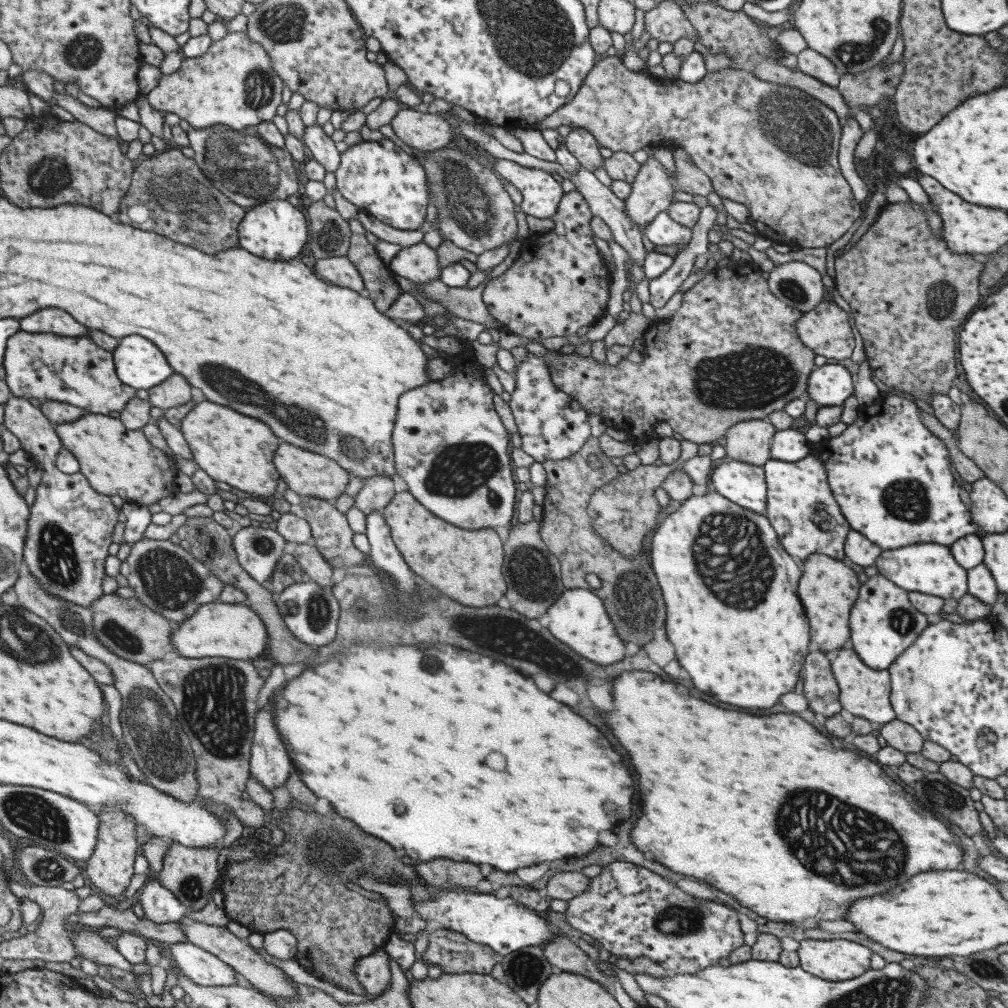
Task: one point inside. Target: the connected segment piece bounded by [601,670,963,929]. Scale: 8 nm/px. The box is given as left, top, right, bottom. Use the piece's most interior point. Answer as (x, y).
(730, 798)

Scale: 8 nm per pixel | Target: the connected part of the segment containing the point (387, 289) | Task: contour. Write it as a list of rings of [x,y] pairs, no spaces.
[[[356,218],[348,219],[348,227],[350,241],[346,257],[362,278],[363,294],[373,301],[380,313],[384,313],[401,293],[394,273],[383,264],[374,246],[365,239],[364,228]]]

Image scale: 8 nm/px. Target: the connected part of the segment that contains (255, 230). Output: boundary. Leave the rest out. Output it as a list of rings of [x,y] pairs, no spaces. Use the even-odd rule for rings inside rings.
[[[265,200],[263,204],[255,204],[244,211],[243,218],[237,227],[238,243],[243,250],[250,252],[253,256],[265,258],[265,260],[291,260],[295,259],[307,240],[307,222],[298,206],[293,207],[286,200]]]

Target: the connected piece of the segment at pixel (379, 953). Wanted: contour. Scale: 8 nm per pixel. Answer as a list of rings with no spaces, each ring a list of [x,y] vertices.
[[[380,948],[355,961],[353,972],[368,997],[379,995],[391,983],[388,960],[388,954]]]

